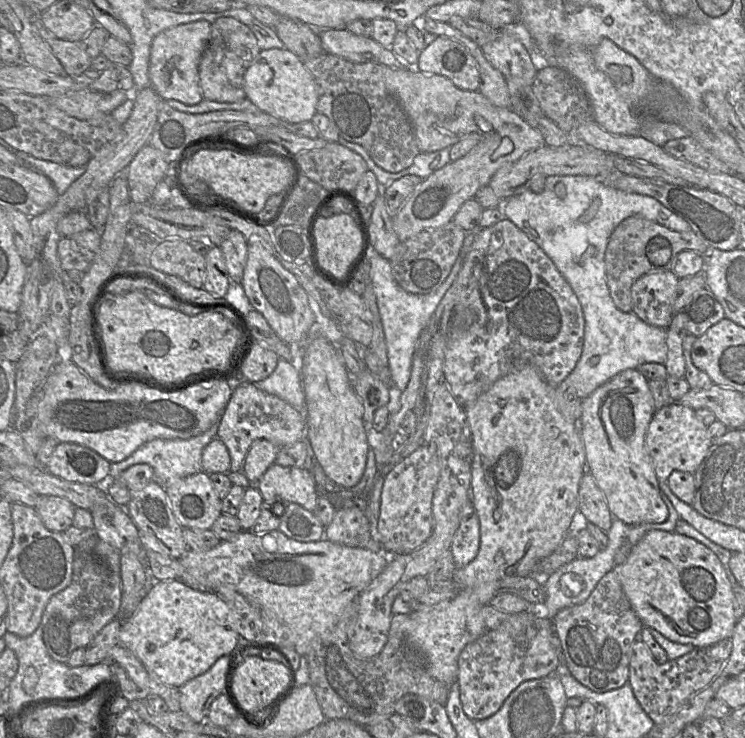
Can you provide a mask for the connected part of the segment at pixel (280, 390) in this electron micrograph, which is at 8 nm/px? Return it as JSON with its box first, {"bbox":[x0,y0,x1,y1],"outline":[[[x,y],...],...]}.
{"bbox":[253,358,307,421],"outline":[[[279,358],[275,370],[264,380],[253,384],[259,390],[289,403],[306,421],[307,408],[301,374],[290,362]]]}

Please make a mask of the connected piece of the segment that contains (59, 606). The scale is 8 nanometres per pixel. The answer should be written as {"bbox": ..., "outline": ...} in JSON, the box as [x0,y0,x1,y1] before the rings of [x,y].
{"bbox":[39,535,122,664],"outline":[[[94,535],[74,547],[72,581],[67,588],[50,598],[39,625],[42,629],[42,637],[48,654],[61,663],[67,664],[71,654],[76,649],[88,647],[105,625],[120,616],[122,598],[120,565],[108,565],[94,554],[98,540],[99,538]]]}

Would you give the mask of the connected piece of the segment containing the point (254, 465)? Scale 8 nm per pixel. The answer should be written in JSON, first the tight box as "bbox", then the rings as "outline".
{"bbox":[242,440,280,484],"outline":[[[268,440],[253,441],[246,455],[242,473],[252,483],[256,484],[266,470],[275,463],[280,447]]]}

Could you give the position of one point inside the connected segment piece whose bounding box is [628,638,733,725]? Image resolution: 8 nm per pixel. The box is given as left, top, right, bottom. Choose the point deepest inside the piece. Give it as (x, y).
(662, 689)

